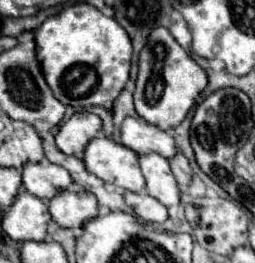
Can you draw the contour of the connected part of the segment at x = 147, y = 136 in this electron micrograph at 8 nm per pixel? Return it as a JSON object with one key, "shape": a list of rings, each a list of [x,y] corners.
{"shape":[[[125,118],[121,124],[121,144],[131,148],[137,154],[157,152],[165,158],[171,158],[177,152],[173,136],[163,132],[161,128],[145,122],[143,118]]]}

